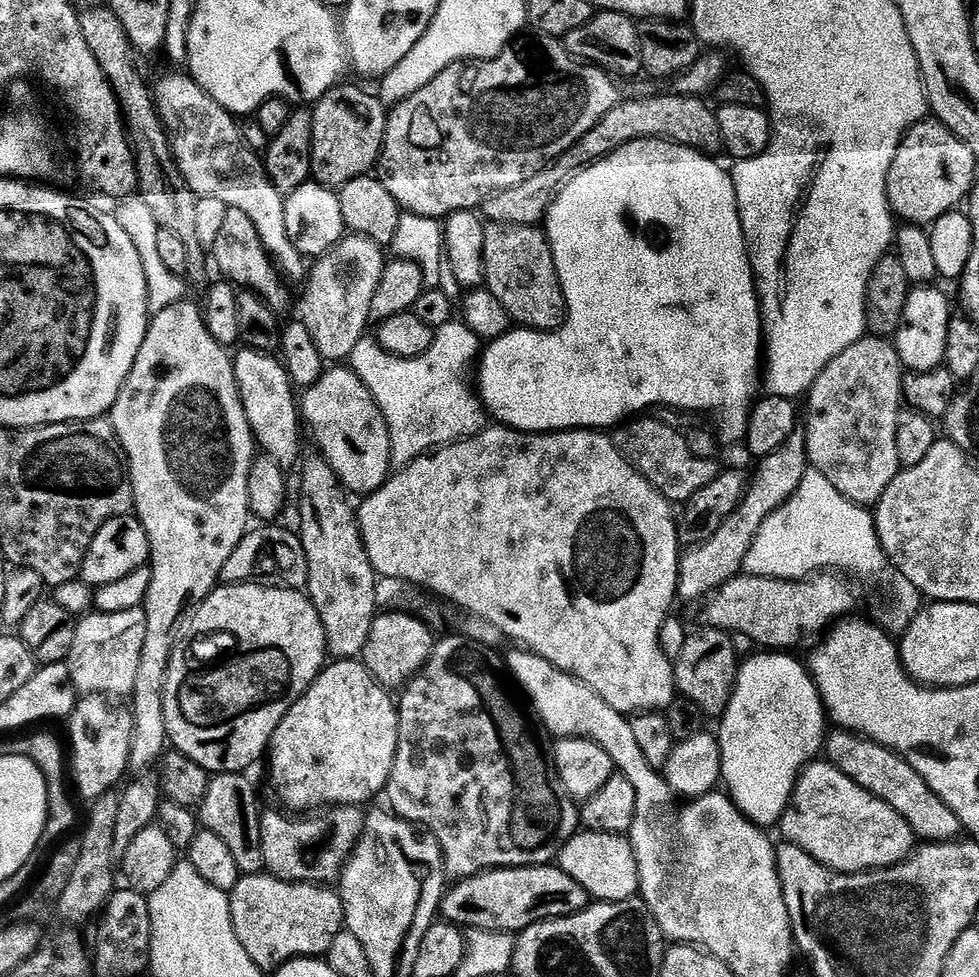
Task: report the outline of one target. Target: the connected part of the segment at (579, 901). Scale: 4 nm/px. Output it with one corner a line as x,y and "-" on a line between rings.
535,864
529,868
491,868
490,871
480,872
477,876
467,876
464,880
455,881
444,893
444,898
440,902
440,912
445,921
457,926
468,924
469,929
519,934
532,924
583,912
589,903
588,892
582,886
578,886
578,882
570,878
570,874
552,864

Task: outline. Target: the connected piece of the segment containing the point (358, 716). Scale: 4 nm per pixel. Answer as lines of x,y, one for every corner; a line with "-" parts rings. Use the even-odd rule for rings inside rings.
353,658
329,663
307,692
294,702
278,730
274,730
266,753
272,784
292,810
323,810
342,804
367,805
367,800
387,789
398,746
399,725
400,714
393,693
373,678
363,662

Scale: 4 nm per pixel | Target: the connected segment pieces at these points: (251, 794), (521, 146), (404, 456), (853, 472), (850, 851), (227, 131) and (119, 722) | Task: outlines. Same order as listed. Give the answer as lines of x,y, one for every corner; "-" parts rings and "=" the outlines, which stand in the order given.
222,772
213,775
208,781
206,798
200,803
198,819
207,831
218,834
218,838
222,838
226,846
230,846
240,873
258,876
265,871
260,825
262,812
248,801
255,798
256,788
246,777
244,772
=
532,34
529,40
524,39
513,40
509,47
504,48
489,60
465,60
458,64
451,64
446,70
442,70
442,74
438,74
436,78
426,82
426,86
422,86
420,90
410,94
406,99
391,105
386,121
384,145
378,161
378,178
382,182
382,186
386,186
386,190
390,190
390,194
394,194
394,198
405,213
426,216
440,222
454,215
455,212
470,212
479,209
484,201
491,198
495,192
501,192
510,186
518,186
518,182
522,182
548,167
562,153
570,150
574,146
574,142
578,142
578,138
582,138
582,134
586,134
593,128
613,106
620,103
622,93
616,89
617,81
597,64
590,64
571,56
566,50
563,39
539,34
=
453,322
436,329
436,341
418,358
402,358
390,354
379,342
365,338
354,346
350,357
353,372
366,382
370,394
388,423
390,430
390,450
392,463
396,466
412,464
419,456
427,456
429,452
452,444
456,440
465,440
468,436
476,436
489,427
490,417
478,395
477,389
468,385
468,367
477,363
482,352
480,337
471,332
462,322
=
865,334
858,342
846,346
818,374
806,393
808,417
803,417
802,428
806,438
808,462
823,474
830,486
848,500
861,506
874,506
880,493
902,467
898,456
898,426
902,411
902,365
895,343
883,336
=
827,762
809,763
801,771
788,799
788,808
780,817
778,831
787,843
798,846
822,867
834,872
893,868
914,851
914,833
906,818
=
172,72
154,84
156,113
167,131
181,178
188,183
190,190
194,190
196,197
222,198
235,211
245,212
283,275
303,277
305,257
301,256
286,232
284,196
269,180
263,159
245,142
237,117
214,102
214,98
210,98
191,75
181,72
=
81,695
70,717
72,723
70,776
74,781
75,791
77,793
80,791
88,802
111,793
116,788
115,784
123,778
124,771
129,771
132,763
133,713
128,710
123,712
120,708
111,708
104,703
108,702
103,695

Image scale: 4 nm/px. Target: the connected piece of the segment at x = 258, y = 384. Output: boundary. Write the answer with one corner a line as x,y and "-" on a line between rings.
247,346
241,347
240,350
241,352
235,353
234,356
236,381
242,406
246,410
246,418
252,427
252,435
256,437
263,455
273,456
281,468
291,469
291,464
296,459
297,463
302,456
302,451
300,452
302,413
298,407
297,389
287,368
275,355
259,352

